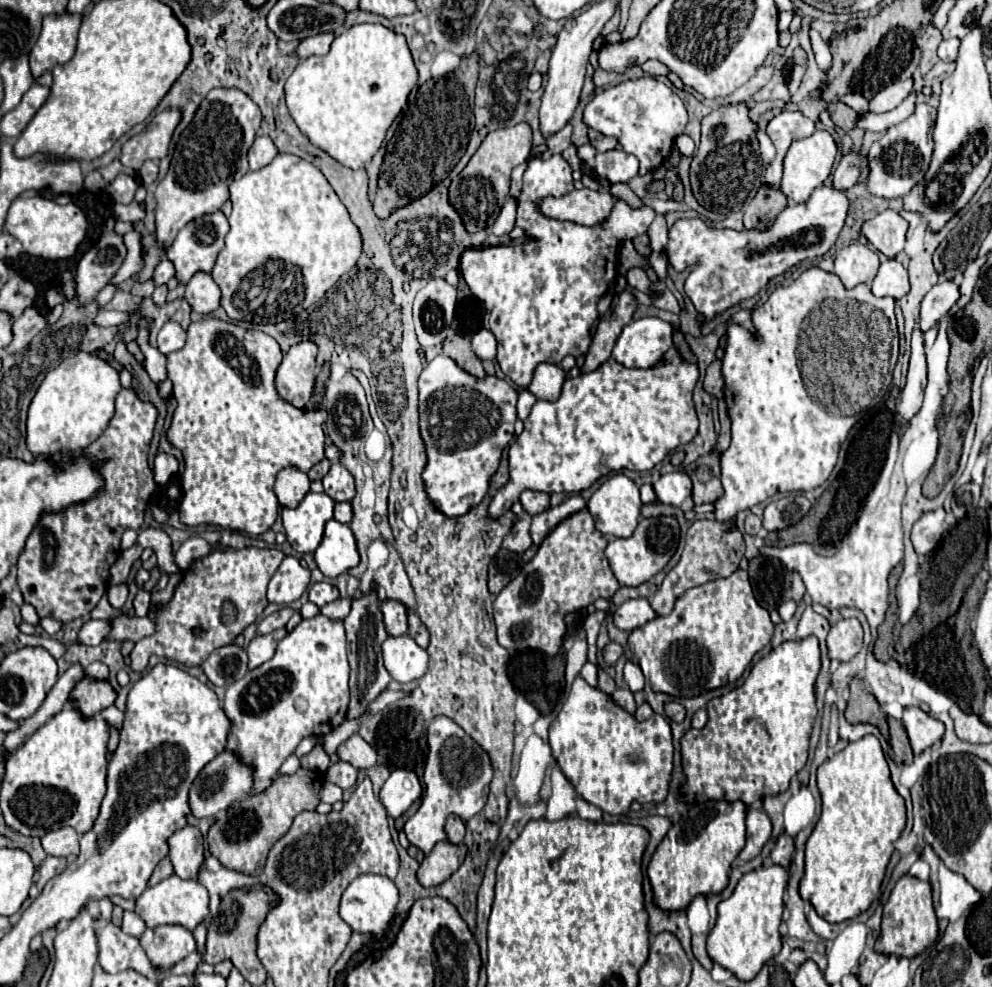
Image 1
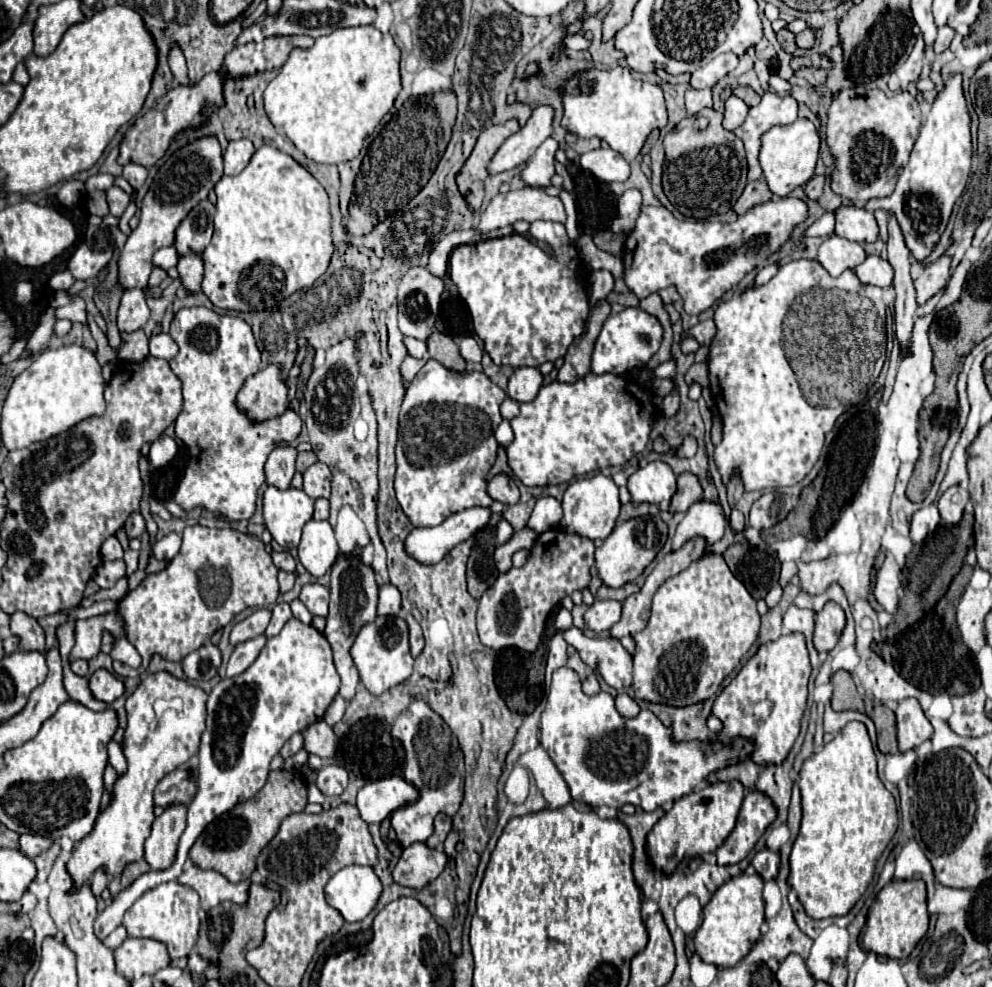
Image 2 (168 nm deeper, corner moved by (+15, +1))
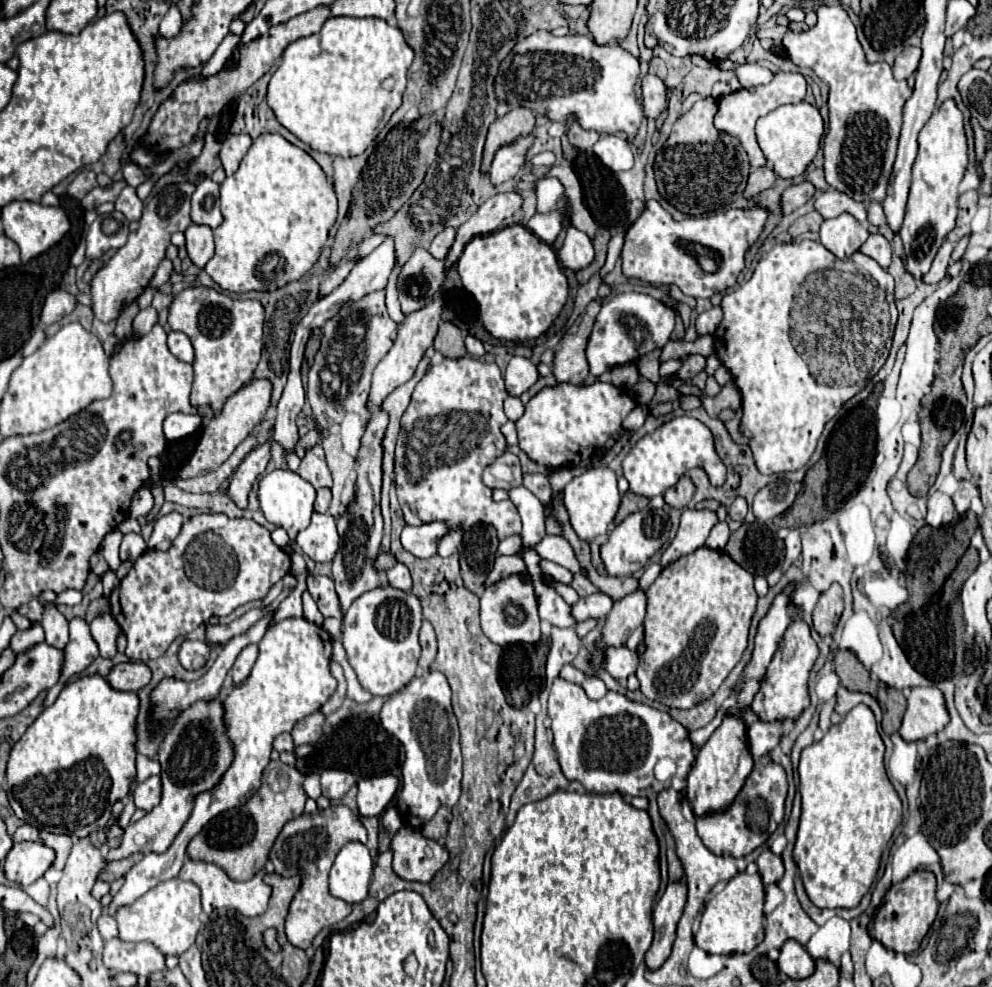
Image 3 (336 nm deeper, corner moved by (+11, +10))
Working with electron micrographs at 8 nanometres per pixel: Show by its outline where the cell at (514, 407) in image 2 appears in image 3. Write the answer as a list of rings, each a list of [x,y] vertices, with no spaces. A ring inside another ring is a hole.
[[[507,397],[505,399],[505,415],[509,421],[517,421],[523,415],[523,403],[519,397]]]

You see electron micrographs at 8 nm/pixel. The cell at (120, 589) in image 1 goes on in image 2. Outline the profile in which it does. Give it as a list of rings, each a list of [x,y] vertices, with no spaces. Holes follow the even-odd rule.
[[[113,560],[113,562],[103,562],[97,572],[95,572],[95,582],[101,588],[111,588],[115,586],[115,582],[125,576],[125,562],[123,560]]]

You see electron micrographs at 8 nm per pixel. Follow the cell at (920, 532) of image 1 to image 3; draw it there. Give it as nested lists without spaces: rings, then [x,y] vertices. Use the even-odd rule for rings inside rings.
[[[935,491],[931,497],[929,497],[929,503],[927,503],[927,523],[931,527],[941,527],[941,525],[947,525],[955,519],[955,505],[953,505],[953,499],[941,491]]]

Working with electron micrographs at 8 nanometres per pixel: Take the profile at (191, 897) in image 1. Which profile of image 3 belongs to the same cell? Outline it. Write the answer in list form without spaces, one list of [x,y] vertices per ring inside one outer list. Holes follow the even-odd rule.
[[[175,877],[147,891],[137,901],[133,901],[133,905],[117,909],[115,919],[119,925],[119,939],[129,943],[149,941],[163,955],[179,957],[195,943],[195,935],[201,929],[199,915],[201,915],[201,891],[191,881]]]

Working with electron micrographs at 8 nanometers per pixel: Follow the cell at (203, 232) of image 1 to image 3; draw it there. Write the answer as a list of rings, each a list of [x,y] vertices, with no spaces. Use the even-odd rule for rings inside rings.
[[[203,179],[191,197],[191,221],[209,225],[211,229],[223,221],[219,211],[219,185],[211,179]]]

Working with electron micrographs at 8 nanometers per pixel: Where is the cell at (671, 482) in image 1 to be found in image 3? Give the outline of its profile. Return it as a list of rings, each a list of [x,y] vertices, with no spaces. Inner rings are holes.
[[[683,415],[663,423],[631,447],[631,451],[623,459],[623,477],[629,481],[629,489],[635,495],[655,497],[663,495],[669,487],[673,487],[679,481],[681,475],[695,467],[707,473],[713,487],[721,487],[727,479],[727,467],[715,451],[713,433],[709,431],[709,427],[703,425],[699,419]]]

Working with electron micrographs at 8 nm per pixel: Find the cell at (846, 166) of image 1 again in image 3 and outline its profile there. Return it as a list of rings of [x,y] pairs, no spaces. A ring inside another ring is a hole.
[[[797,181],[795,185],[787,187],[781,195],[781,213],[789,215],[791,211],[799,209],[803,203],[807,203],[815,195],[815,187],[807,181]]]

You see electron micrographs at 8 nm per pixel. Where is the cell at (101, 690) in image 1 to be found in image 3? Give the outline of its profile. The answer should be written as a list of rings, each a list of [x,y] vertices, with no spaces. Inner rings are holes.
[[[121,663],[113,667],[107,681],[117,691],[139,691],[151,681],[151,669],[145,663]]]

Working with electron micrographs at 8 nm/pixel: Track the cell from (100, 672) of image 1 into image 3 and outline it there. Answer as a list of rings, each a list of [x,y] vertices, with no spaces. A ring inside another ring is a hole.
[[[73,617],[69,621],[69,643],[65,647],[65,665],[63,665],[63,671],[61,671],[61,679],[55,687],[51,687],[47,691],[47,697],[43,701],[43,707],[49,707],[55,703],[57,695],[63,691],[67,679],[75,673],[83,673],[91,661],[95,657],[99,657],[99,649],[97,649],[97,643],[89,631],[89,623],[81,617]]]

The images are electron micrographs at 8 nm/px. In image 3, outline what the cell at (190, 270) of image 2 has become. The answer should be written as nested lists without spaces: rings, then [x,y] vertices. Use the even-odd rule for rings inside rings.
[[[191,223],[189,229],[185,229],[185,237],[187,237],[187,253],[191,257],[191,261],[203,269],[207,265],[207,261],[213,257],[213,231],[207,225],[197,225]]]

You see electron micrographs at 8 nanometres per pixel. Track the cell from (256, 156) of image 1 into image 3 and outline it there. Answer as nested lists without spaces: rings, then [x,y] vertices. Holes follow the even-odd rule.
[[[229,135],[225,141],[223,141],[223,147],[221,147],[221,165],[225,169],[225,175],[233,175],[243,159],[243,155],[247,153],[247,149],[251,147],[251,137],[249,135]]]

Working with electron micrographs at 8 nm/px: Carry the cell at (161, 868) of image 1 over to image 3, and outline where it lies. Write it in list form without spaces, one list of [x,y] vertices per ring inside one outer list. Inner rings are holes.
[[[135,853],[135,855],[131,855],[129,859],[121,859],[121,861],[107,863],[107,865],[105,865],[105,869],[99,873],[99,879],[107,881],[107,883],[113,883],[115,879],[123,877],[123,875],[125,875],[125,873],[131,869],[131,865],[135,865],[135,863],[137,863],[141,857],[143,857],[141,853]]]

